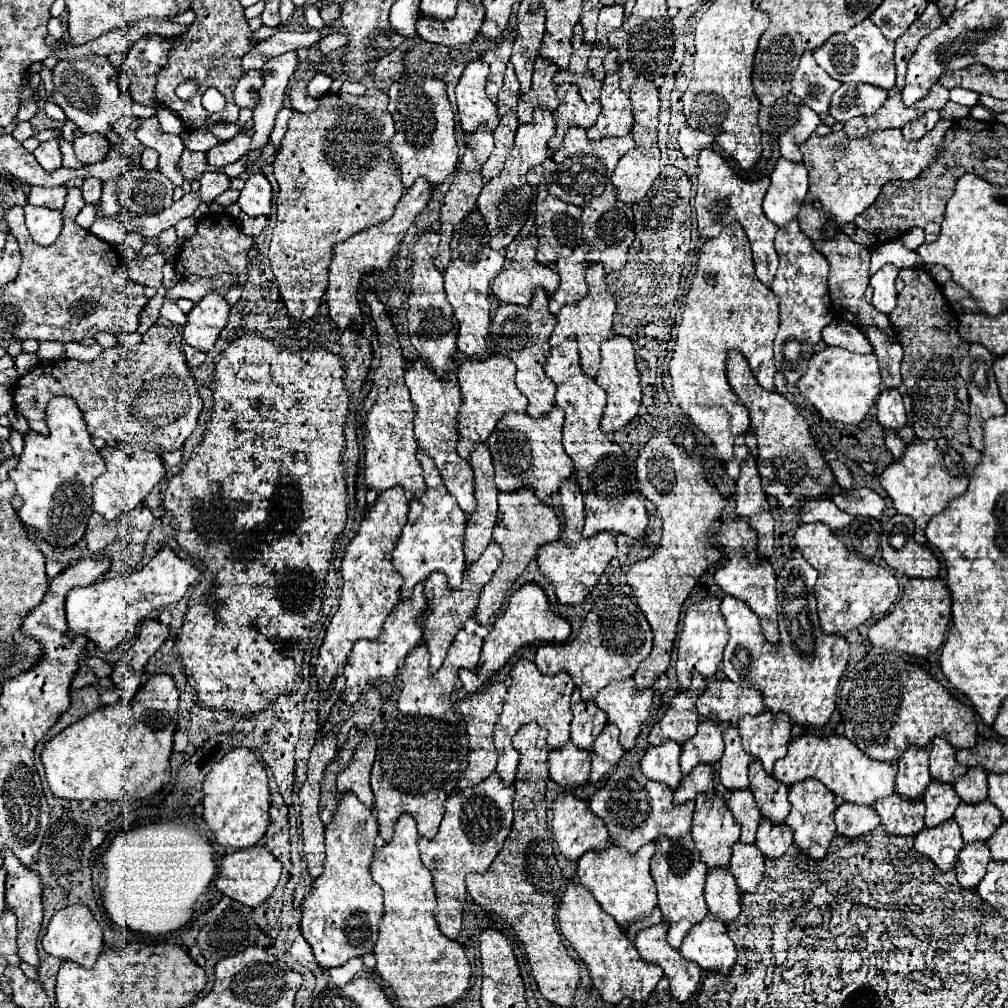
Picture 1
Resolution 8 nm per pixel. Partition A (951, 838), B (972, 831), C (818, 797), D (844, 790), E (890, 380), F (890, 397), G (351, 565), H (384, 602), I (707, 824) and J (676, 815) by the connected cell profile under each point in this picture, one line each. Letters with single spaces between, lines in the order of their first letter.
A
B
C
D
E
F
G H
I
J

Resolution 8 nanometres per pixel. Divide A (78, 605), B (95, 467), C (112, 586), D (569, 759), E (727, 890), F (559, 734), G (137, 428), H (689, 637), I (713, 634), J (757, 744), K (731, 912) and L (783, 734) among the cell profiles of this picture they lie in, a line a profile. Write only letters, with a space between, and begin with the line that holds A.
A C
B
D
E K
F
G
H I
J L

